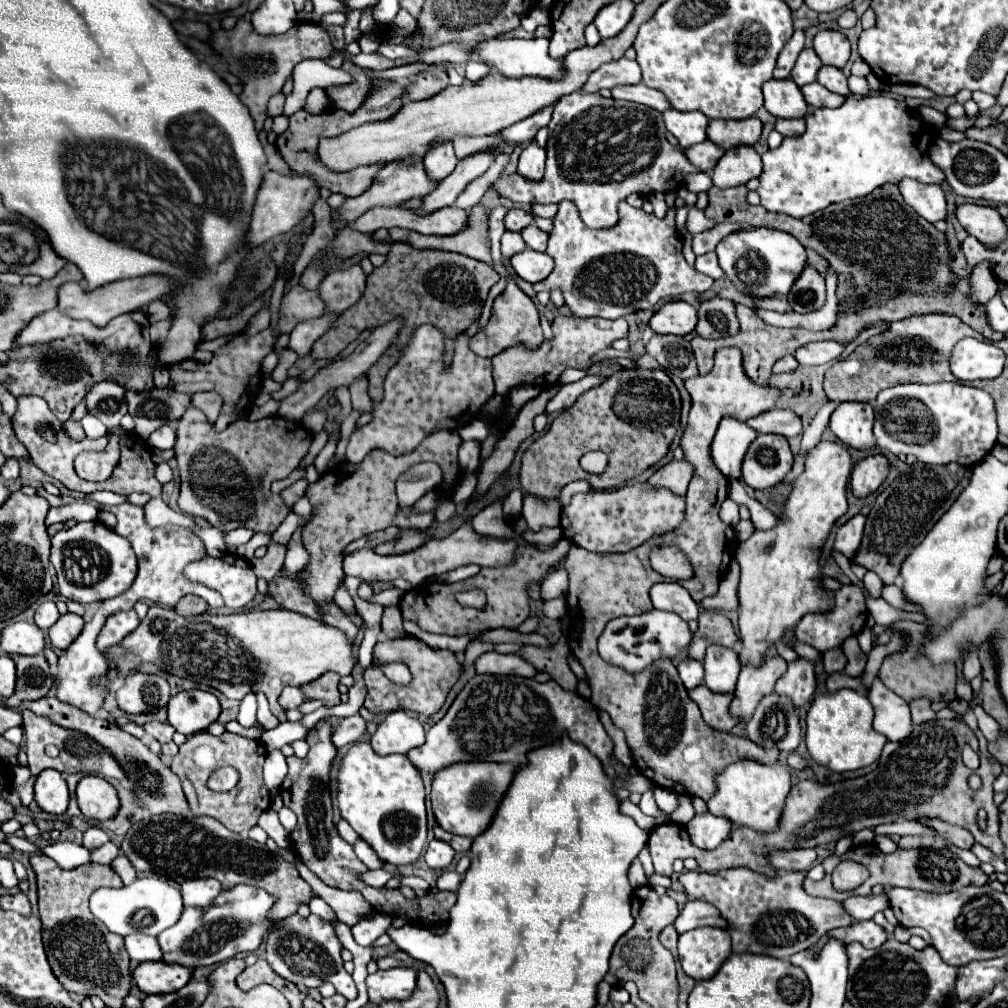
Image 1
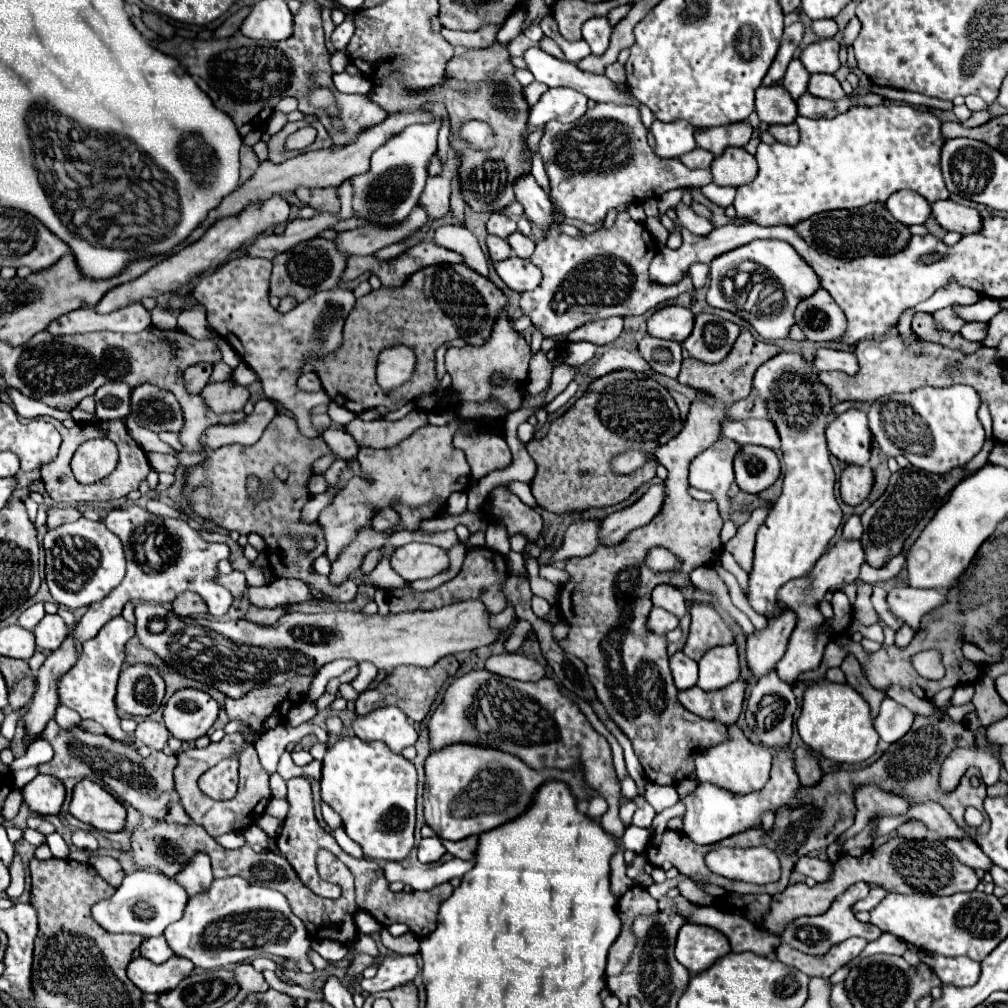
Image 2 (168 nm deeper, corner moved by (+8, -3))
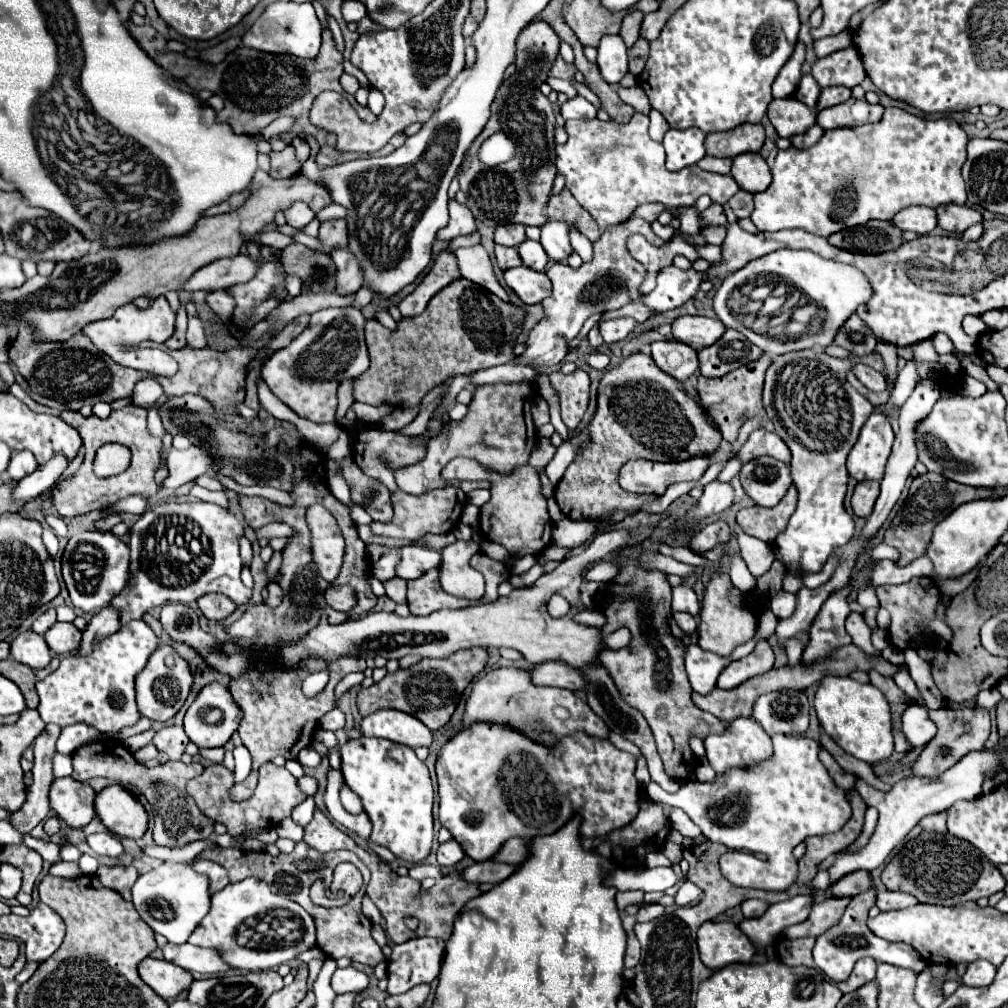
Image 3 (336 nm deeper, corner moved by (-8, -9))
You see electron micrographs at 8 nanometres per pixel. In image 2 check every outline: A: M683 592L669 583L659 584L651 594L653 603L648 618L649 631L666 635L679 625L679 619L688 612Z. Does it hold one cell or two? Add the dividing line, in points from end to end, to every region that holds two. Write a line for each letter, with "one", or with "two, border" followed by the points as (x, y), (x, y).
A: two, border (653, 607), (663, 607), (678, 619)

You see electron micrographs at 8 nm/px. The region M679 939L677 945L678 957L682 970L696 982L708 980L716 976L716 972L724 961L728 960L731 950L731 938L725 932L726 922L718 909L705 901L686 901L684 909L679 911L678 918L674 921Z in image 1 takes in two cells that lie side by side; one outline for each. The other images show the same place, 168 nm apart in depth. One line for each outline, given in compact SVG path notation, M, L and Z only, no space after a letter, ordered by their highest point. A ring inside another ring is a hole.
M688 900L673 925L678 935L683 935L702 926L725 928L726 922L714 905L701 900Z
M698 927L680 935L677 943L681 969L696 982L716 976L732 954L731 938L725 928Z

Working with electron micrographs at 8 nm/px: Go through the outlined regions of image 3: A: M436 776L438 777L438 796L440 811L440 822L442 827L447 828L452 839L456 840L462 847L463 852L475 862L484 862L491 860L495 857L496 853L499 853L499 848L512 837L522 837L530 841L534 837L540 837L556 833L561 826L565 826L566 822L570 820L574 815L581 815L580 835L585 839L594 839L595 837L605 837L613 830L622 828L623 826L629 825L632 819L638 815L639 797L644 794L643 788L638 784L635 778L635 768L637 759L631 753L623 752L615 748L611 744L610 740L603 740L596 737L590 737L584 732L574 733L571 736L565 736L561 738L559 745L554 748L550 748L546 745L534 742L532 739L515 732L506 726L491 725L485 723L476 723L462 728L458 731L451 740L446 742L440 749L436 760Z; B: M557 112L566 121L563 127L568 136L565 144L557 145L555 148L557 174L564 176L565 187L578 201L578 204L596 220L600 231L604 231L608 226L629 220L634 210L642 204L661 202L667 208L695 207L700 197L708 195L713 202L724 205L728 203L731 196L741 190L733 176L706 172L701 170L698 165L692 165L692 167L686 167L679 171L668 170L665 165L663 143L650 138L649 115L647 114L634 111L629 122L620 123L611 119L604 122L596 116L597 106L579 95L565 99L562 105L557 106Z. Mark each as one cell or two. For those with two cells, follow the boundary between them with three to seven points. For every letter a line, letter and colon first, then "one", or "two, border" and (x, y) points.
A: one
B: two, border (596, 118), (568, 119), (566, 121)

